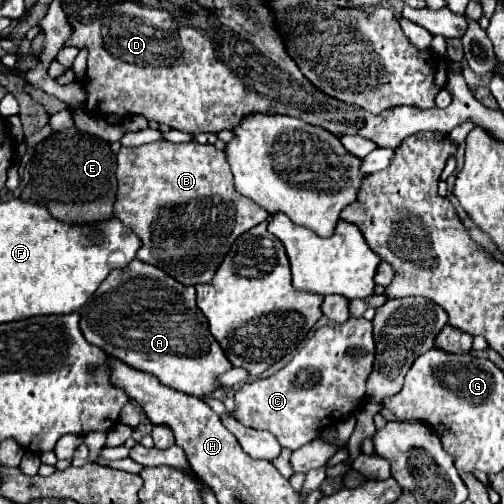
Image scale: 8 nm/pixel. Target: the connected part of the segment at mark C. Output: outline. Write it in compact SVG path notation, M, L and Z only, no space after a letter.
M350 317L342 325L320 327L286 367L236 391L234 417L246 427L270 431L282 447L294 451L316 439L324 427L362 407L374 353L372 323L364 317Z

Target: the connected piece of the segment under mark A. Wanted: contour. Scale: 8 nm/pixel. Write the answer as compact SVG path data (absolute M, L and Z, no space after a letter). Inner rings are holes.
M140 259L130 261L124 269L114 269L98 287L94 297L80 309L80 327L88 343L102 347L108 355L122 359L126 365L152 373L164 385L194 395L208 397L216 389L222 389L220 377L232 369L230 361L222 353L222 347L208 331L208 321L196 305L196 289L186 287L166 275L162 269L142 263Z

